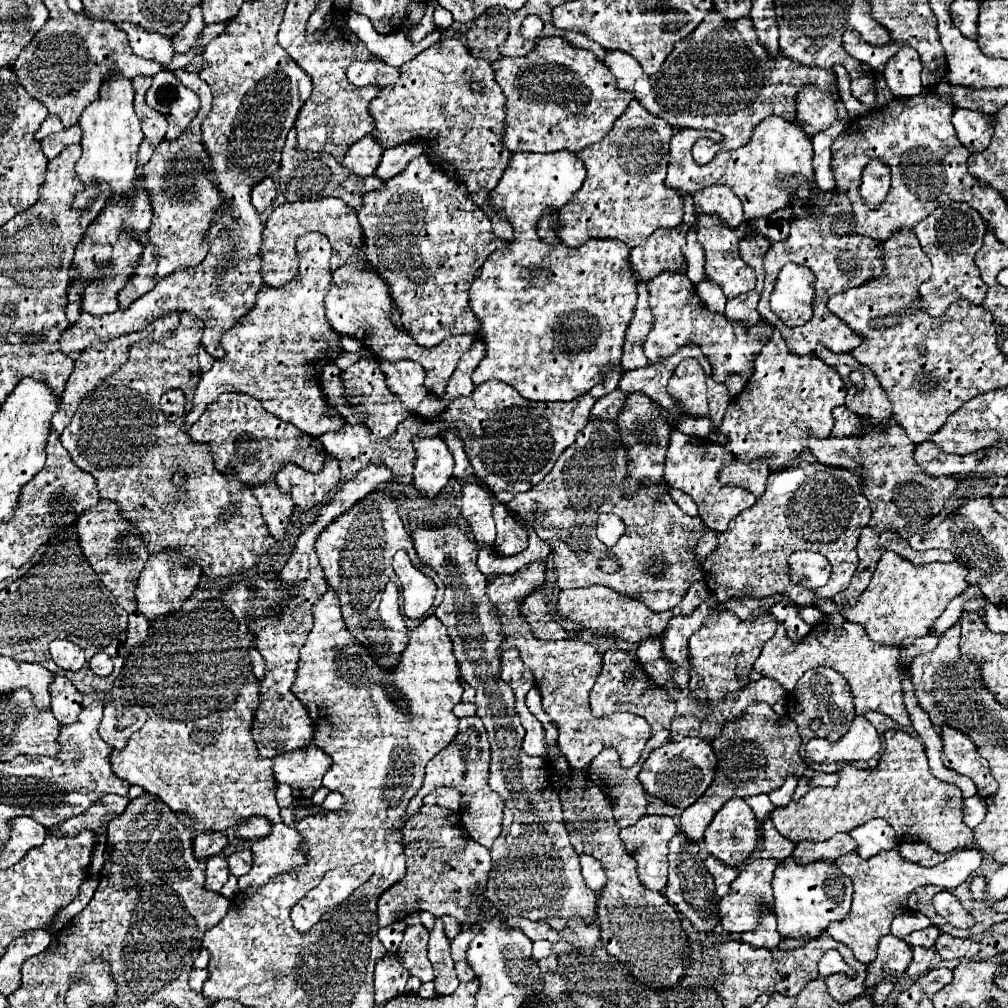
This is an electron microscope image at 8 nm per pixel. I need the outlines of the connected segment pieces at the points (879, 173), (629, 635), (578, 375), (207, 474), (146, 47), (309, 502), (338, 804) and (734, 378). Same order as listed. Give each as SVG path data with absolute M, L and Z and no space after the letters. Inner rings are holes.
M869 159L861 173L861 197L869 207L877 207L883 203L887 191L891 187L891 173L883 161Z
M591 585L591 587L583 587L583 589L565 589L559 593L559 611L561 615L565 615L567 619L575 621L577 625L581 625L583 629L591 629L591 631L599 631L599 633L613 633L615 637L621 637L621 639L627 639L631 643L641 643L643 639L647 639L649 635L661 635L667 627L667 621L669 617L675 617L675 615L683 615L683 613L693 613L703 599L707 595L707 587L697 587L695 595L693 595L693 589L683 597L681 605L677 609L669 609L665 613L653 613L645 607L617 607L617 593L615 590L601 591L599 585Z
M569 151L555 153L515 153L505 169L499 185L491 193L491 203L505 211L515 229L515 241L509 249L501 249L487 257L481 275L471 285L471 309L481 321L479 337L485 341L485 357L473 371L473 383L481 385L489 379L509 383L521 397L529 401L571 401L605 379L605 369L619 365L623 337L637 303L635 277L629 265L631 247L615 239L589 239L579 247L565 243L545 243L537 237L537 221L543 209L559 209L561 199L571 199L585 181L583 163ZM545 267L549 281L543 285L527 285L521 281L521 269Z
M181 313L181 321L179 321L177 329L173 329L173 333L165 333L165 337L161 337L161 341L139 341L139 343L133 343L133 347L129 349L131 355L129 355L127 363L123 363L117 373L109 375L109 377L95 389L95 395L93 395L93 391L91 391L91 393L87 393L85 399L79 403L79 409L75 411L69 427L65 427L65 431L61 433L61 443L65 445L65 449L69 449L71 459L75 461L75 465L95 477L97 487L99 487L99 495L105 497L105 499L113 499L113 501L121 507L123 517L135 523L135 529L137 529L135 533L143 535L143 541L147 543L149 553L157 553L157 551L161 551L163 547L181 549L181 553L173 557L173 559L179 561L179 565L187 565L187 563L193 561L193 563L201 565L203 571L209 569L209 577L213 579L213 577L223 577L223 575L231 575L231 573L241 573L241 571L253 567L253 565L259 561L261 555L265 555L265 553L269 553L269 555L279 553L279 545L277 545L275 537L269 533L269 529L267 529L267 525L265 525L265 521L263 521L263 517L261 517L259 501L255 499L255 495L253 495L249 489L241 489L241 485L237 485L237 481L229 481L229 477L225 477L223 473L217 473L217 469L215 469L215 465L213 465L213 455L209 453L209 445L205 445L203 441L195 443L195 441L187 435L187 431L185 431L185 417L179 417L177 421L171 423L171 421L165 419L165 415L163 415L163 411L161 411L161 407L159 407L159 397L161 397L165 391L179 387L179 389L185 391L185 397L187 397L187 401L185 401L185 413L189 413L189 409L193 409L193 389L197 387L197 381L199 381L199 377L201 377L201 371L199 371L199 365L197 365L197 347L199 347L199 343L201 343L201 335L203 335L203 321L201 321L197 315L193 315L193 313ZM173 473L185 473L185 475L187 475L187 483L185 483L181 489L177 489L177 487L171 485ZM229 505L237 505L237 513L233 513L233 517L229 517L229 521L223 523L223 521L221 521L221 513L225 513L225 509L229 509Z
M119 23L119 27L127 33L129 45L131 45L131 49L133 49L135 55L145 57L145 59L153 59L153 61L161 63L163 69L169 67L169 61L175 55L169 37L165 37L161 33L147 33L139 25Z
M329 457L321 473L309 473L299 465L283 465L275 479L285 493L291 493L295 505L307 511L327 501L327 495L341 483L341 471L337 457Z
M329 793L329 797L323 801L321 807L323 809L329 809L329 811L331 809L335 811L335 809L341 809L343 805L345 805L345 797L341 797L341 793Z
M731 373L727 379L725 379L725 387L729 389L729 395L731 397L737 397L737 393L741 393L741 389L745 387L747 379L741 377L741 373Z

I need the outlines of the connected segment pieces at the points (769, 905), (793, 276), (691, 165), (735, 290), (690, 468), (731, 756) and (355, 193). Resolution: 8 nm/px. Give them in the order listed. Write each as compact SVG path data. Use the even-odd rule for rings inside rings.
M751 859L745 869L737 875L737 879L733 881L731 893L725 895L719 901L719 913L721 913L721 925L725 931L731 933L745 933L745 931L753 931L757 927L757 923L761 921L763 913L773 911L773 893L771 893L771 881L773 881L773 873L777 869L779 861L777 859Z
M787 263L777 277L775 289L769 297L771 311L787 325L799 327L805 325L811 315L811 301L813 301L813 283L815 277L809 267Z
M767 117L753 129L753 137L747 145L737 151L719 151L707 165L697 165L691 157L691 147L699 137L709 137L711 141L721 141L721 133L717 131L695 131L683 129L677 131L671 139L671 161L665 185L675 187L683 193L695 193L697 189L713 183L725 183L733 189L733 193L741 199L745 209L745 219L767 217L777 209L785 209L791 205L793 189L781 187L779 181L787 177L803 177L805 181L813 179L813 147L811 139L791 121L783 117Z
M697 215L697 221L699 243L705 249L705 275L723 287L725 297L737 297L751 291L755 287L755 271L739 257L737 249L737 243L745 237L747 225L743 223L739 229L729 229L713 215Z
M677 429L671 431L667 459L665 459L665 479L669 481L671 487L681 489L683 493L687 493L695 501L695 505L699 507L699 517L713 531L725 531L729 521L733 517L737 517L741 511L749 509L757 499L757 497L753 497L753 493L749 493L745 489L721 485L717 481L719 469L725 463L729 463L731 459L733 459L733 455L729 449L721 449L719 445L715 445L709 439L689 437Z
M753 703L741 717L727 721L723 725L723 731L711 741L711 745L717 757L717 773L713 785L681 815L683 833L693 841L699 841L703 837L703 831L707 829L715 813L729 799L771 793L773 789L783 785L787 773L803 775L803 771L807 769L805 761L799 757L801 735L797 731L797 725L789 717L777 715L765 703Z
M295 129L289 131L283 153L281 153L281 171L279 171L279 189L287 201L315 201L321 197L337 197L343 199L353 211L363 205L363 195L385 185L377 175L357 177L355 173L347 173L345 167L337 163L337 159L329 153L301 153L295 149Z

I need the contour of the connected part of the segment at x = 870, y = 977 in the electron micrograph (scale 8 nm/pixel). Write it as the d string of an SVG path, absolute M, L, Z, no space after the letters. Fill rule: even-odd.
M885 935L879 941L879 951L877 959L867 965L867 979L865 979L865 991L871 991L871 987L881 981L881 975L885 973L883 969L889 969L895 980L899 980L907 969L907 965L913 959L911 947L893 935Z

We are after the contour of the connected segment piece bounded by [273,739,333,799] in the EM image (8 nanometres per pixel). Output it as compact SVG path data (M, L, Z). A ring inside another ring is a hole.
M313 739L309 741L309 749L277 755L273 761L277 783L287 783L293 789L293 797L297 799L311 799L321 787L321 779L329 765L333 763L333 759L321 747L317 747Z

